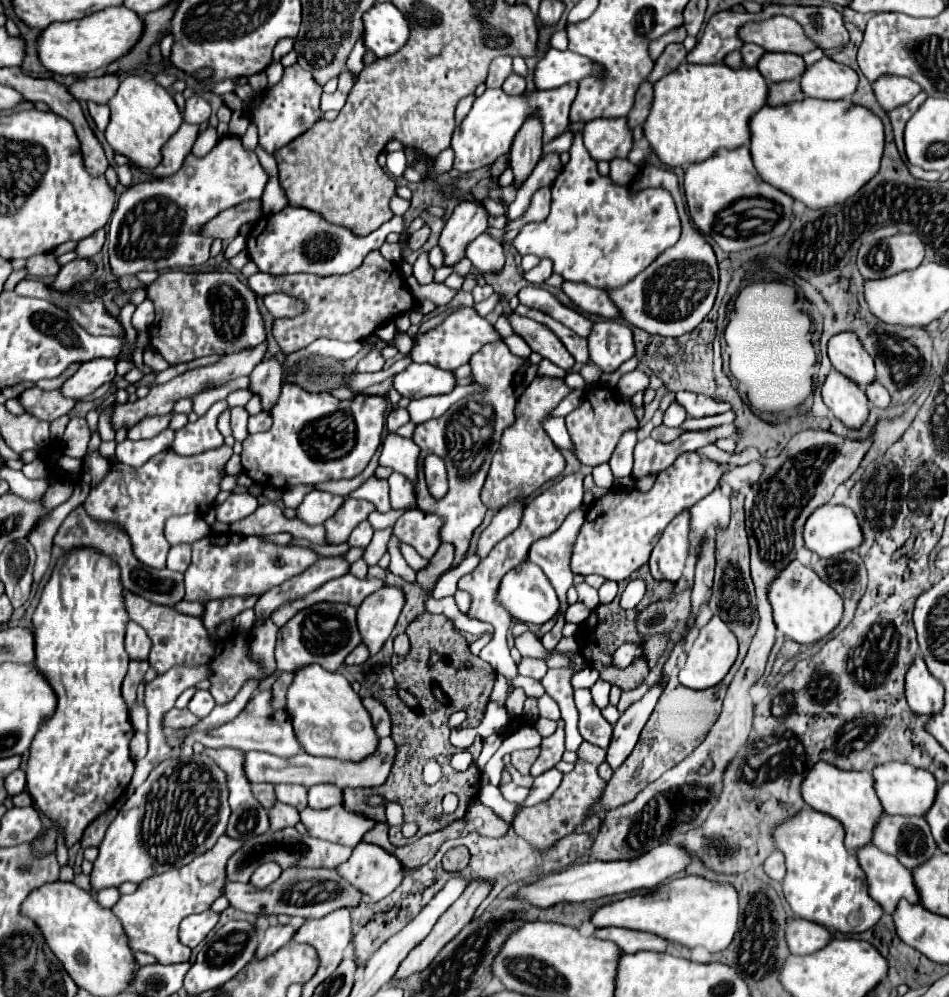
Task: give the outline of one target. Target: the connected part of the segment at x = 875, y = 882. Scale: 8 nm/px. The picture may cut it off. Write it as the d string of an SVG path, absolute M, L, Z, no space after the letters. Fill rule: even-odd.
M868 844L856 854L862 870L866 872L868 892L886 914L894 914L898 900L902 898L912 904L920 904L920 894L912 872L906 870L894 856L880 852L874 844Z

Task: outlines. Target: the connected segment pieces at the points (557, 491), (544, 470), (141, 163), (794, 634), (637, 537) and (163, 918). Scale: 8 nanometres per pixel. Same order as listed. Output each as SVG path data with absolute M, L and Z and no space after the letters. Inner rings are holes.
M575 472L570 475L563 476L560 482L556 482L552 488L544 490L542 494L538 494L522 512L522 520L520 520L520 526L510 534L506 536L502 542L498 542L490 556L478 564L478 568L466 576L460 578L458 582L458 588L466 590L472 598L470 602L471 606L467 613L469 618L475 618L480 620L480 622L488 622L492 624L494 628L494 640L482 648L480 652L480 658L490 662L492 668L497 674L504 674L506 678L516 678L518 676L518 669L512 656L510 656L510 649L507 644L507 633L510 624L512 624L512 618L508 612L504 612L504 608L498 608L498 604L494 602L494 594L498 590L498 584L502 580L502 576L510 570L510 568L516 568L520 562L526 560L526 554L528 554L528 548L534 540L538 538L544 538L544 536L550 536L554 530L560 528L560 524L564 522L564 518L576 510L583 503L583 480L585 475L581 472Z
M536 376L524 394L516 402L516 420L512 426L508 426L502 434L500 448L496 450L492 458L492 466L488 470L484 488L482 488L482 502L488 510L500 510L506 504L526 498L532 492L540 490L546 482L560 476L566 468L566 460L556 448L556 444L548 438L546 430L542 428L542 422L550 418L552 410L572 392L570 386L566 386L564 378L558 376Z
M128 74L116 92L116 96L108 102L110 106L110 124L106 128L106 140L114 148L114 152L126 156L134 166L144 170L154 170L162 162L162 146L170 140L172 134L182 126L182 114L174 102L174 98L166 92L166 88L158 86L146 76Z
M798 560L788 564L788 568L780 572L778 580L774 580L774 584L770 586L770 604L778 630L798 644L818 644L840 624L844 612L842 596L814 570L800 564Z
M696 452L680 454L674 464L656 476L650 492L640 494L636 490L612 489L602 500L596 500L586 516L586 522L578 534L571 558L574 574L600 574L606 580L622 582L640 566L648 564L650 552L660 540L668 522L682 512L682 508L694 506L700 498L708 496L722 476L724 468L718 462L702 460Z
M220 836L214 848L210 848L202 856L196 856L190 864L164 872L162 876L152 876L150 880L144 880L134 894L120 896L112 912L122 922L122 928L128 936L128 946L134 952L152 954L162 964L188 962L190 948L180 944L178 924L182 918L190 914L208 910L210 904L222 894L222 884L226 882L224 874L226 860L240 846L242 846L240 840L230 840L228 836Z

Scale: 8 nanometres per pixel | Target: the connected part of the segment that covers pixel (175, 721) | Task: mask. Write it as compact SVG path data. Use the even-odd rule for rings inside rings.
M172 708L170 712L166 712L162 726L164 726L164 728L186 728L186 726L198 722L198 720L200 720L200 718L196 718L194 714L190 714L186 708L184 708L184 710Z

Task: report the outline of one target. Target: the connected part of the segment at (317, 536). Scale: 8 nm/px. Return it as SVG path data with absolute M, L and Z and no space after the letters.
M274 502L260 504L250 516L230 524L230 530L242 536L250 536L250 534L268 536L268 534L288 532L296 538L306 538L312 544L328 546L324 526L302 526L302 522L298 522L296 518L286 518L282 508Z

